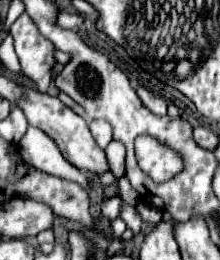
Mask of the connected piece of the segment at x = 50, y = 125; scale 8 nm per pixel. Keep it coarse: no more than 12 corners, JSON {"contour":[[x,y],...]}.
{"contour":[[35,89],[17,105],[75,167],[103,175],[105,151],[83,117]]}

